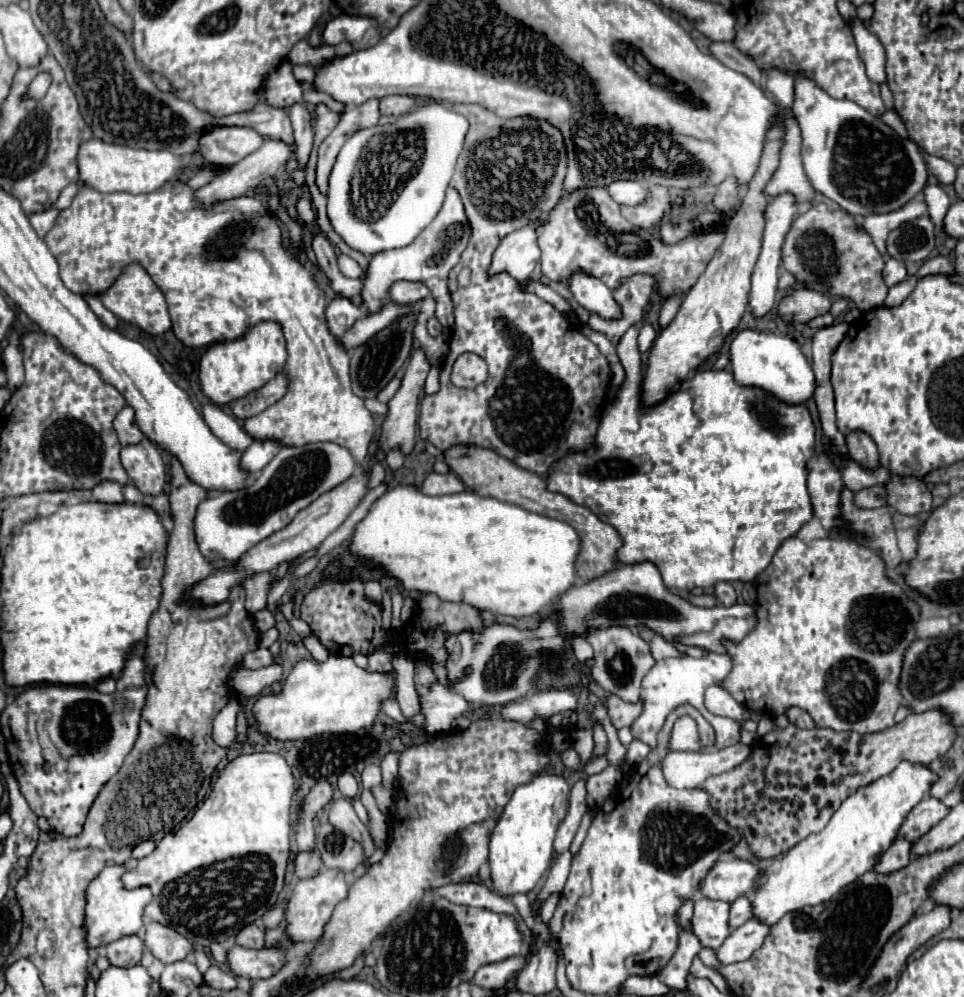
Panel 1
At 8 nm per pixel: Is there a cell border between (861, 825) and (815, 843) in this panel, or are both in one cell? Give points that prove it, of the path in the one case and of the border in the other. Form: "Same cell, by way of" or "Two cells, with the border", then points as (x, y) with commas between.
Same cell, by way of (837, 836)

